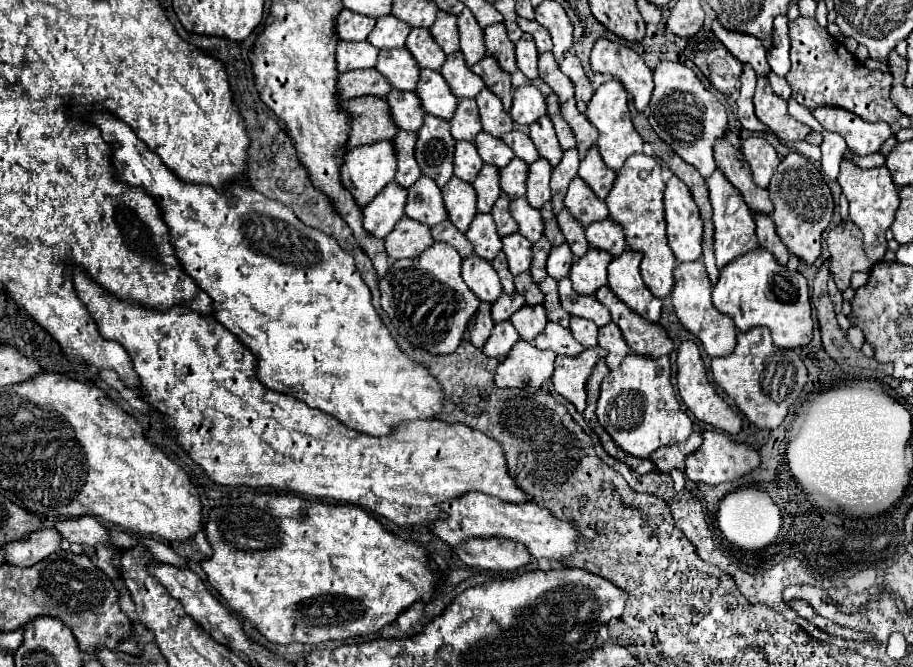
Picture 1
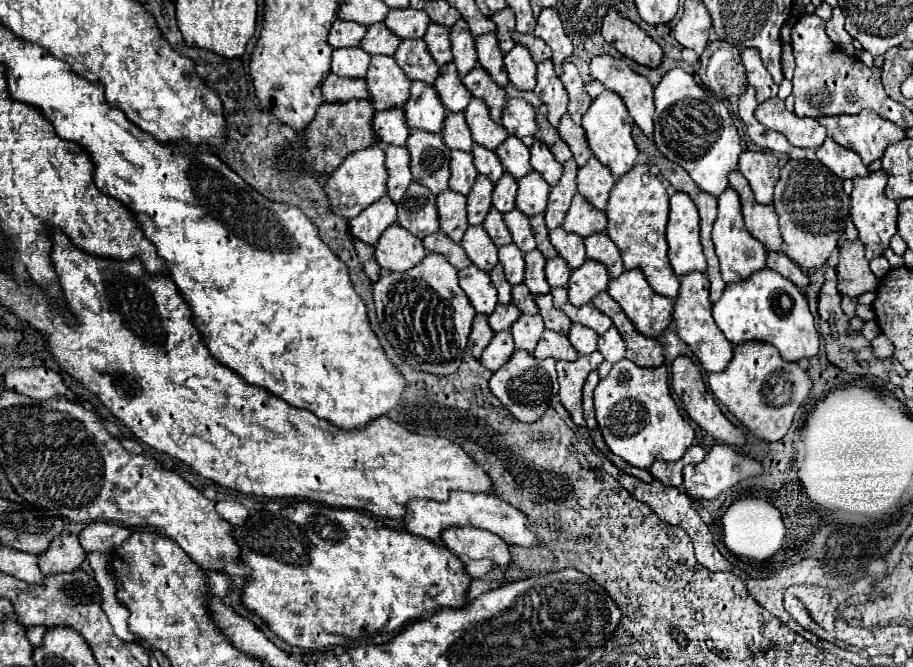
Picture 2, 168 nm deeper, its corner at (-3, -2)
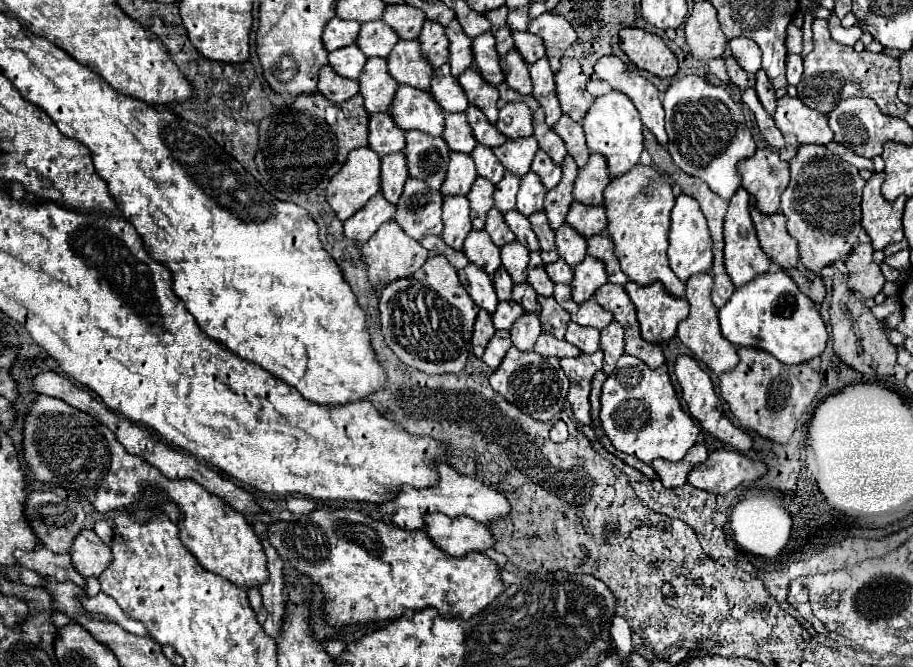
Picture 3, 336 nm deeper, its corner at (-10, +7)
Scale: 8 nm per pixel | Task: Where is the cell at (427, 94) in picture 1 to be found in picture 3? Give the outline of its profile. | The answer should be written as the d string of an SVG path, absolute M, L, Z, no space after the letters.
M398 86L390 116L394 118L396 126L406 130L420 130L430 136L440 136L444 130L444 112L426 90L416 90L412 86Z

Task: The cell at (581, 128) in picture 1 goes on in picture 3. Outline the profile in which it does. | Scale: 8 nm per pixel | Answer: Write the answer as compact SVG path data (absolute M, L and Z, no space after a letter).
M562 114L562 118L554 124L552 130L564 140L568 154L574 158L574 162L578 164L578 168L582 168L588 162L588 156L590 156L590 152L586 148L582 124L576 124L566 114Z

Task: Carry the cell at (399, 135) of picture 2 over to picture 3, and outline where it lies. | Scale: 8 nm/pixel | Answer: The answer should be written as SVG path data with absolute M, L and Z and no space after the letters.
M388 112L370 114L368 130L370 130L368 146L378 156L386 156L386 154L404 150L404 136L406 136L406 132L396 128L396 122L392 120L392 116Z

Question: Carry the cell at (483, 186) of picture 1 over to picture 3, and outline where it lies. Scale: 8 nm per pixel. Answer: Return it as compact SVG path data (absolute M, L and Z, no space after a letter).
M476 178L472 184L472 190L468 192L470 200L470 218L472 218L472 228L482 230L486 222L486 212L494 206L492 200L494 194L494 184L488 182L486 178Z

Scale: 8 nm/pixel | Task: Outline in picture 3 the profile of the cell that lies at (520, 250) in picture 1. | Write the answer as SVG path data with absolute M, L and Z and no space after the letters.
M512 242L500 248L500 258L502 258L502 266L508 270L508 274L512 276L514 284L526 282L526 266L528 266L528 250L524 246L520 246L520 242Z

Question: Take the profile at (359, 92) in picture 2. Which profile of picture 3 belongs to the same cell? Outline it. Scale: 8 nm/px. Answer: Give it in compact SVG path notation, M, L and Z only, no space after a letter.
M322 66L318 74L318 92L324 94L332 104L342 104L358 92L358 82L338 76L332 66Z

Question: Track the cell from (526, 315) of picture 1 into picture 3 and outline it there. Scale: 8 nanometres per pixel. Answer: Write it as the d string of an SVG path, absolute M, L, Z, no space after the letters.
M522 314L522 318L510 328L512 346L516 346L522 352L528 352L534 348L536 338L540 336L540 320L538 314Z

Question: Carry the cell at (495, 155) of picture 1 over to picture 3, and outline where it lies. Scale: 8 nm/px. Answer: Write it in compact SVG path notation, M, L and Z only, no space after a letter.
M478 144L478 146L472 150L470 156L472 156L474 164L476 164L478 176L488 178L492 184L498 184L498 182L502 180L502 176L504 176L504 166L500 166L498 158L494 156L492 150L488 150L488 146L480 146L480 144Z

